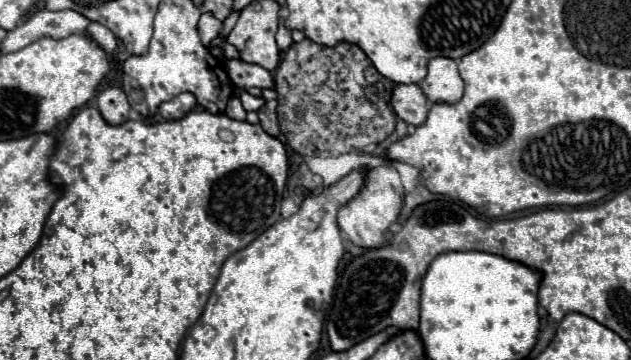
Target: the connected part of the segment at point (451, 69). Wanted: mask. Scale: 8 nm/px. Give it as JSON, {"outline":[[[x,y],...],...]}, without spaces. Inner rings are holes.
{"outline":[[[433,57],[427,65],[427,75],[419,83],[431,103],[447,101],[455,103],[463,95],[463,79],[457,71],[457,63],[449,57]]]}

